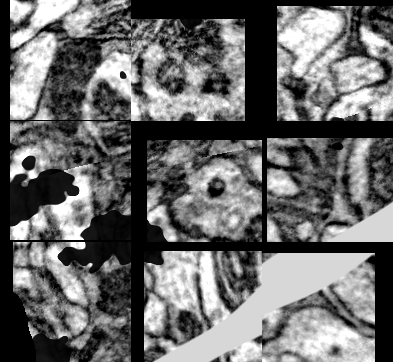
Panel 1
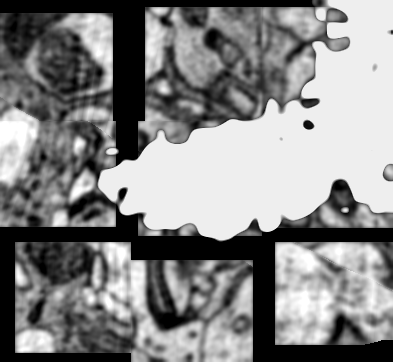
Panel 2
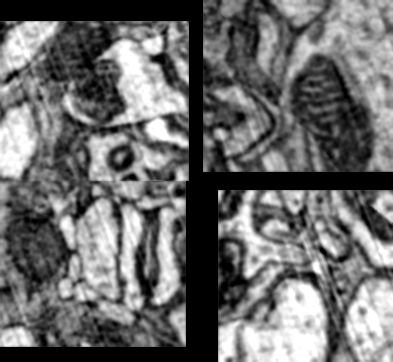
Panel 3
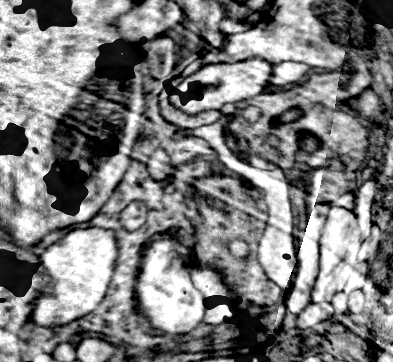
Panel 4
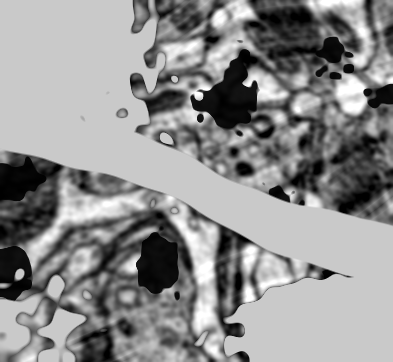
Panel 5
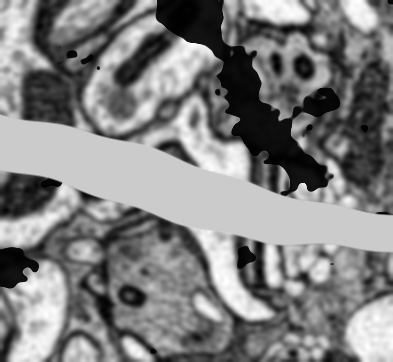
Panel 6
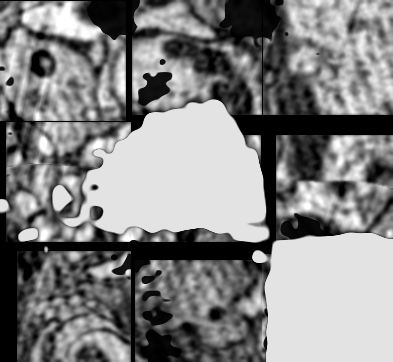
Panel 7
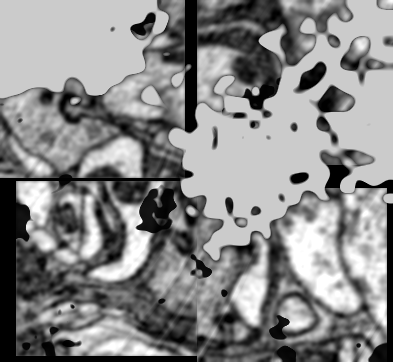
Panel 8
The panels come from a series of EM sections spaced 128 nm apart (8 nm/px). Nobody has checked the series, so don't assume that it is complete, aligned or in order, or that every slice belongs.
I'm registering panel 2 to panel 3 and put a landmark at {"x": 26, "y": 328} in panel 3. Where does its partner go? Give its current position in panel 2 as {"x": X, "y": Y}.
{"x": 41, "y": 323}

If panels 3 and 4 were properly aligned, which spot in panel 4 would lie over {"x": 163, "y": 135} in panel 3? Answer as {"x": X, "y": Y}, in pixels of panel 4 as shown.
{"x": 265, "y": 81}

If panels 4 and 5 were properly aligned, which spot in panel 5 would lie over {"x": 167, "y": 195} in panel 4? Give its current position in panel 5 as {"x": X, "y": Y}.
{"x": 96, "y": 273}

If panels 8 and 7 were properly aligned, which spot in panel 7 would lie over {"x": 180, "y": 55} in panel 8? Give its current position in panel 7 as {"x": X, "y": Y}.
{"x": 196, "y": 46}

